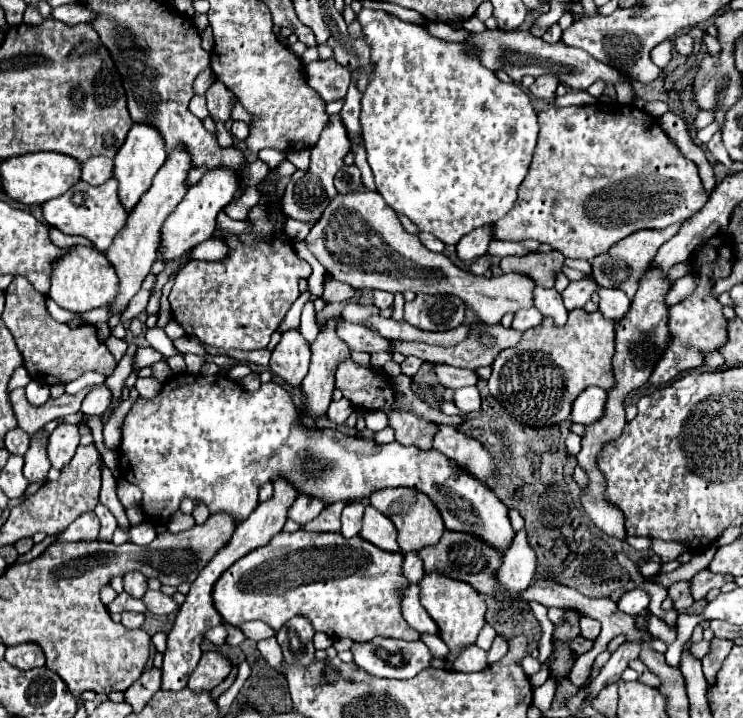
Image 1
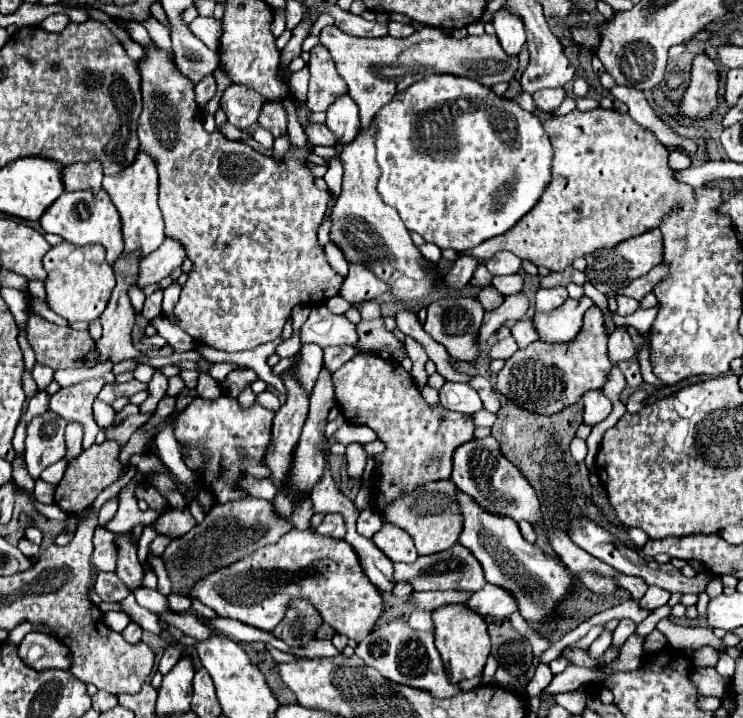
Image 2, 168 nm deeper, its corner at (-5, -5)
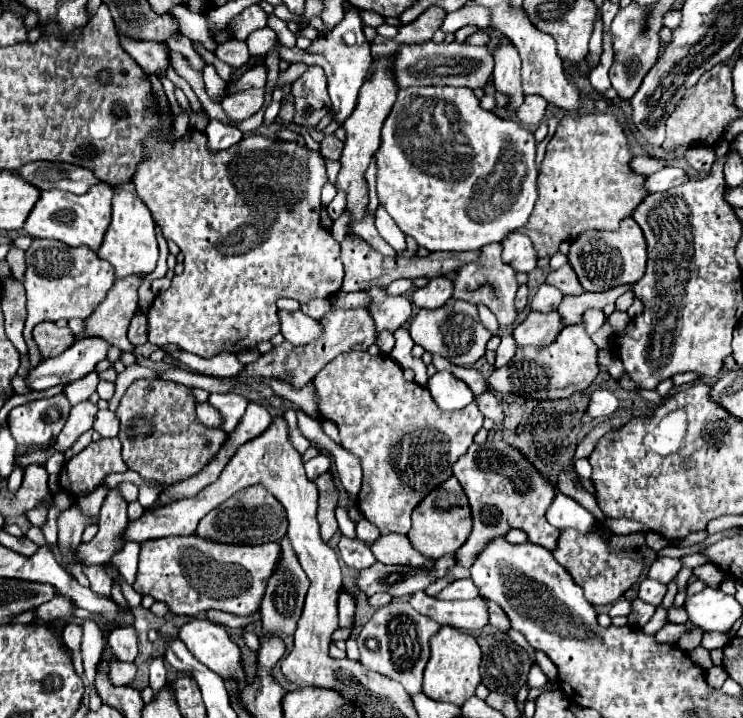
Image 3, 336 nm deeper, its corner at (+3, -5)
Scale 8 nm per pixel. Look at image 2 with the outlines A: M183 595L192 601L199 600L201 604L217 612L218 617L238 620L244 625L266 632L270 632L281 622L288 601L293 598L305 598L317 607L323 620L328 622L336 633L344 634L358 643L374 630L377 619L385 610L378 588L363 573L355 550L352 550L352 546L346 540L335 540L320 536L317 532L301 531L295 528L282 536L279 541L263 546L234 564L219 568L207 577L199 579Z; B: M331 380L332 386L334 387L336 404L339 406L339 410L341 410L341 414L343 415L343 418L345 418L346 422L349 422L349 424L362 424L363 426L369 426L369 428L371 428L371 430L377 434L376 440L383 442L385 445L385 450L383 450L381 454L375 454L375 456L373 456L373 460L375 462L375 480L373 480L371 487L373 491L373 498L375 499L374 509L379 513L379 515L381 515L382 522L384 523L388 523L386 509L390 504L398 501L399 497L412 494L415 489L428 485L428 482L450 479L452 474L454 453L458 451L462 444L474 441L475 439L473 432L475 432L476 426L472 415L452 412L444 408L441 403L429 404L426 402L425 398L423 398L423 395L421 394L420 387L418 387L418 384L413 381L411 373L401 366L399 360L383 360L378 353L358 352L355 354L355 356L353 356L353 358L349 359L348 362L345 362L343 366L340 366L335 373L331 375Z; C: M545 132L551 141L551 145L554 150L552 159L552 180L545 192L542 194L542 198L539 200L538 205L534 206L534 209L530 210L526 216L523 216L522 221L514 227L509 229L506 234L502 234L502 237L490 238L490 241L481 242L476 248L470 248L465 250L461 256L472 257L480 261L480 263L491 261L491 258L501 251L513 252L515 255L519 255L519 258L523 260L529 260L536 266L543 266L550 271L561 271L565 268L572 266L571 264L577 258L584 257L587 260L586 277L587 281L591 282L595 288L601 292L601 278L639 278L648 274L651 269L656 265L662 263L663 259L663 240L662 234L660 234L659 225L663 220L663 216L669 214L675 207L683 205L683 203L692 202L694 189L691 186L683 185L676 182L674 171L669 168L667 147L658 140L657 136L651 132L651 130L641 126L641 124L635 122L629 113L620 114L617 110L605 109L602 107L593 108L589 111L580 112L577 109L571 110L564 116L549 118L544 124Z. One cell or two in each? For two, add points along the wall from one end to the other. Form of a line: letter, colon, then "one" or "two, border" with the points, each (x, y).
A: one
B: one
C: two, border (658, 227), (647, 229), (617, 244), (595, 249), (584, 257)

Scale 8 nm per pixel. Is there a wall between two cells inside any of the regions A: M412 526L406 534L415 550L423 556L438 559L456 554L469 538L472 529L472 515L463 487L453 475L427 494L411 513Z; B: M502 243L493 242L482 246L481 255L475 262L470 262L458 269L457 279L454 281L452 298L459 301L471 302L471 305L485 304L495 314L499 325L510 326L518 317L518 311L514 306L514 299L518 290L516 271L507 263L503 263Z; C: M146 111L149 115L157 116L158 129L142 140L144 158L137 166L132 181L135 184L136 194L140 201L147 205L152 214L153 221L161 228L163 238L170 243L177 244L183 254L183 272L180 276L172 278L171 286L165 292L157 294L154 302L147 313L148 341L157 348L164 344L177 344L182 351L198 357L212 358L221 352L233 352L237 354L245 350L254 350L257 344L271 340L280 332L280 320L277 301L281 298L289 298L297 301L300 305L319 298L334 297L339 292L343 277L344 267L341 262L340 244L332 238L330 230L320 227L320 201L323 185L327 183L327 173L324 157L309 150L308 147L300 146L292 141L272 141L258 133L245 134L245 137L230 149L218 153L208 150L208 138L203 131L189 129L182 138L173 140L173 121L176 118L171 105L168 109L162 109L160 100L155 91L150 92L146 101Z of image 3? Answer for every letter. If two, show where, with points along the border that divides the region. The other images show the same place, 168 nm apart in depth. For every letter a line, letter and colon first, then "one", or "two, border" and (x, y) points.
A: one
B: one
C: one

